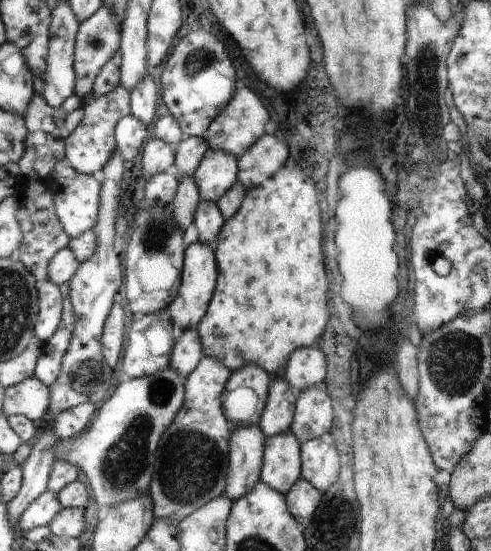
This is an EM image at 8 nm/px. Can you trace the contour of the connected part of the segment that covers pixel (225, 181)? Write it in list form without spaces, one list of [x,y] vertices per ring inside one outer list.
[[[209,148],[192,174],[200,201],[217,203],[238,180],[238,157]]]

